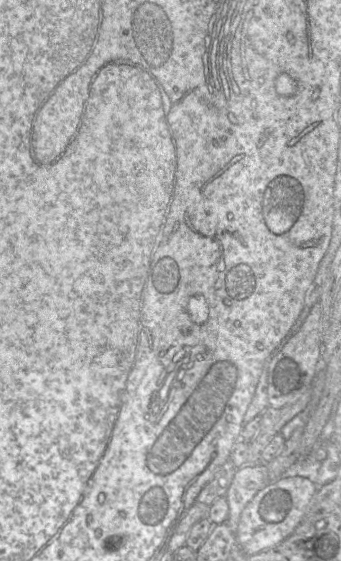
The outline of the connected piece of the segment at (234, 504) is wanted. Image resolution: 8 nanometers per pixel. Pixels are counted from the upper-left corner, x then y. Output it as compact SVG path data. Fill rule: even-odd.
M243 466L237 469L225 495L229 507L229 516L224 523L234 533L245 506L269 483L269 474L266 466Z

